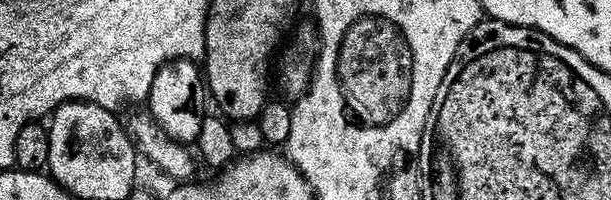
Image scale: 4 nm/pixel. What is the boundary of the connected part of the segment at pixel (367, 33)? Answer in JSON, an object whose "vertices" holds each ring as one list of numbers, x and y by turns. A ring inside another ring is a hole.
{"vertices":[[365,20,365,24,359,24,351,36,347,38,345,52,337,52,339,56,339,82,345,86,345,90,355,96,339,96,339,108,334,108,341,114,341,128,353,128,361,120,371,122,375,126,391,128,397,120,403,116,393,116,385,110,399,110,403,100,413,100,417,94,407,94,407,90,415,90,417,82,407,82,407,50,403,42,399,40,397,30,389,28,383,22],[397,36,397,46,393,44],[397,96,397,102,391,102]]}

